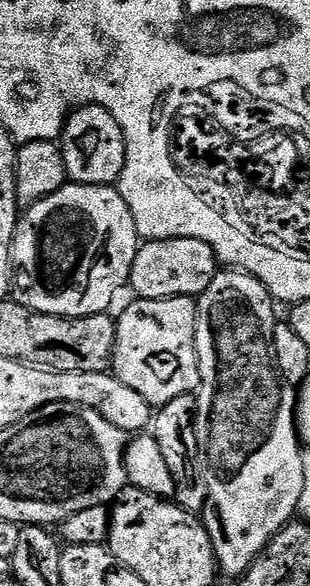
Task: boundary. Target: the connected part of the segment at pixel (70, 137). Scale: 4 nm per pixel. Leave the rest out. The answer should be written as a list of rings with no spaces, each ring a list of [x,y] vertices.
[[[99,104],[76,108],[70,113],[62,128],[60,147],[66,175],[76,184],[117,185],[127,171],[126,149],[128,147],[120,122],[108,114]]]

